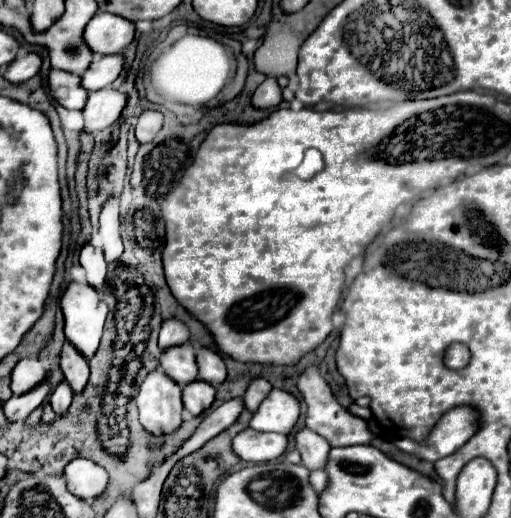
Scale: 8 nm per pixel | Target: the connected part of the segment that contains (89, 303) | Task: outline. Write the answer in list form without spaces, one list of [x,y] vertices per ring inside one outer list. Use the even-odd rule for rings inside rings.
[[[72,282],[60,298],[60,308],[66,318],[66,340],[80,354],[84,354],[86,360],[92,360],[98,350],[104,320],[108,314],[100,294],[86,284]]]

